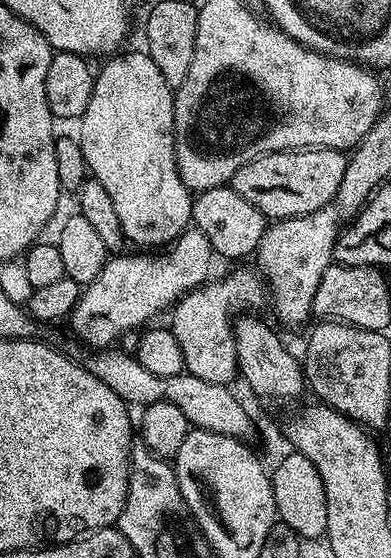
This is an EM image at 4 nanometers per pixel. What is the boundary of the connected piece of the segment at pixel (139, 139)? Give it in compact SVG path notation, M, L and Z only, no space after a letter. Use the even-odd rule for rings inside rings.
M146 50L126 51L110 56L104 62L107 64L98 68L93 97L89 97L89 109L85 109L77 123L77 138L81 153L85 153L90 178L101 181L101 186L113 201L113 210L121 220L124 240L128 244L136 243L139 249L163 249L173 244L191 223L193 193L185 181L181 181L175 160L173 89L165 77L161 77L161 69L157 69L153 57L149 57Z

